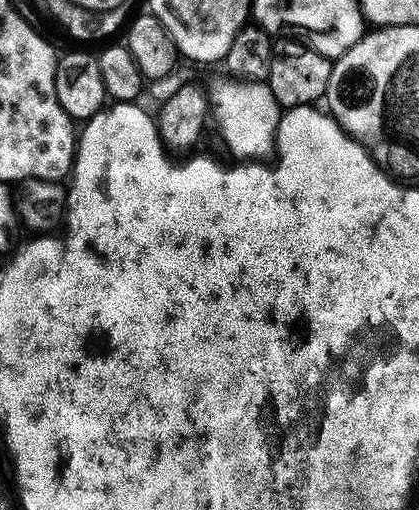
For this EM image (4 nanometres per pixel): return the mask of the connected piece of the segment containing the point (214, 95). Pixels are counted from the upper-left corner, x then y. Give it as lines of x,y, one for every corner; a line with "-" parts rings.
226,80
219,82
209,93
210,114
219,127
226,147
239,161
257,161
265,157
261,155
270,156
276,146
278,121
283,114
280,103
275,101
266,82

